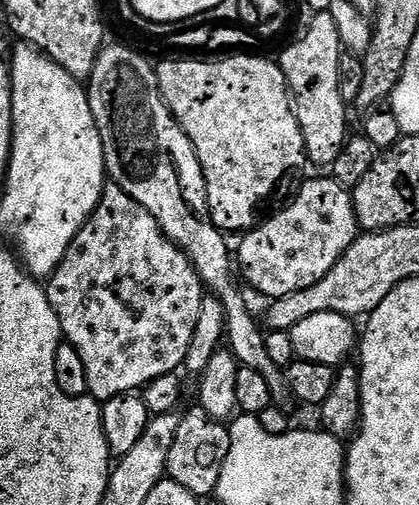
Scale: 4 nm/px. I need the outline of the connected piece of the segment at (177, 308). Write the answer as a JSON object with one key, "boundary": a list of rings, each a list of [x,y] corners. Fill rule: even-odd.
{"boundary":[[[111,194],[104,195],[99,207],[95,209],[95,215],[84,224],[82,230],[75,235],[75,239],[67,247],[63,261],[50,275],[46,289],[49,302],[63,327],[66,343],[71,344],[79,352],[81,362],[84,363],[87,392],[100,402],[109,400],[112,396],[122,396],[124,392],[142,389],[159,376],[174,373],[186,361],[187,347],[190,346],[195,333],[197,314],[203,308],[205,295],[205,285],[182,248],[160,230],[159,224],[153,218],[153,214],[149,214],[149,210],[145,210],[136,200],[130,200],[128,196],[122,194],[115,194],[115,197],[111,197]]]}

